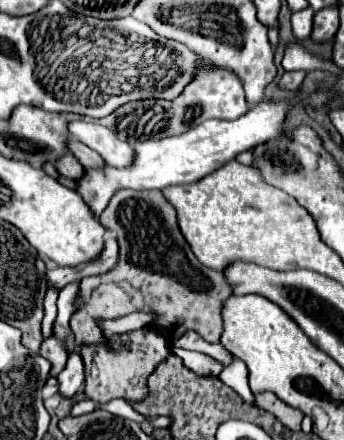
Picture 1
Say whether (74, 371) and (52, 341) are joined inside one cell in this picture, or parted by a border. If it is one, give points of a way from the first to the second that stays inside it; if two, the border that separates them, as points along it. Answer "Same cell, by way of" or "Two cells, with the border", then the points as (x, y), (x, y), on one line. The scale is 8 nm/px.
Two cells, with the border (57, 376), (58, 373), (62, 371), (62, 369), (66, 366), (67, 353)

